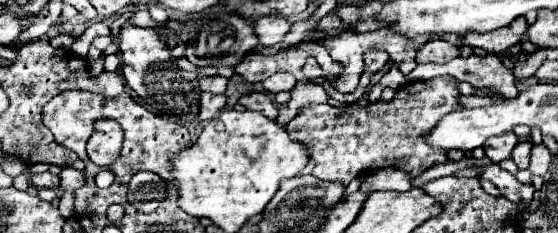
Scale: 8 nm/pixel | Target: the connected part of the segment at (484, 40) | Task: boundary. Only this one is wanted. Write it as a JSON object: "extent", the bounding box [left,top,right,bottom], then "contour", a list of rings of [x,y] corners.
{"extent":[460,18,528,54],"contour":[[[516,18],[510,26],[504,26],[494,32],[484,32],[484,34],[464,34],[460,46],[470,46],[470,48],[484,48],[486,52],[500,54],[506,52],[510,46],[518,44],[524,40],[528,30],[528,24],[524,18]]]}

